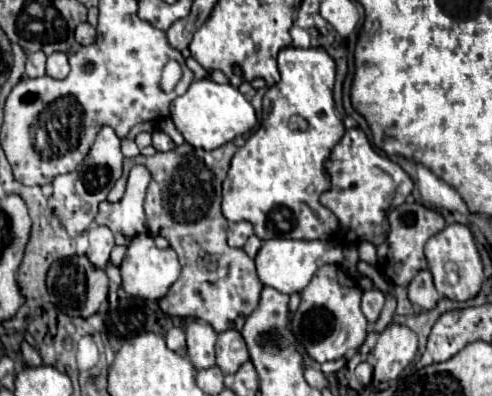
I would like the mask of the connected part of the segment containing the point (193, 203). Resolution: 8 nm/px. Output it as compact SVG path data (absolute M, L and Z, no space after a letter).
M228 142L212 152L194 148L190 144L176 146L170 152L156 152L154 156L136 156L124 160L124 174L108 194L110 202L118 202L124 196L128 172L132 166L142 164L150 170L152 180L146 190L144 210L148 230L152 236L164 236L178 254L182 272L170 286L164 298L158 300L162 312L168 316L198 318L208 322L214 332L240 330L250 312L258 306L262 282L256 276L254 260L240 248L226 244L228 222L222 216L222 180L226 178L236 144Z

